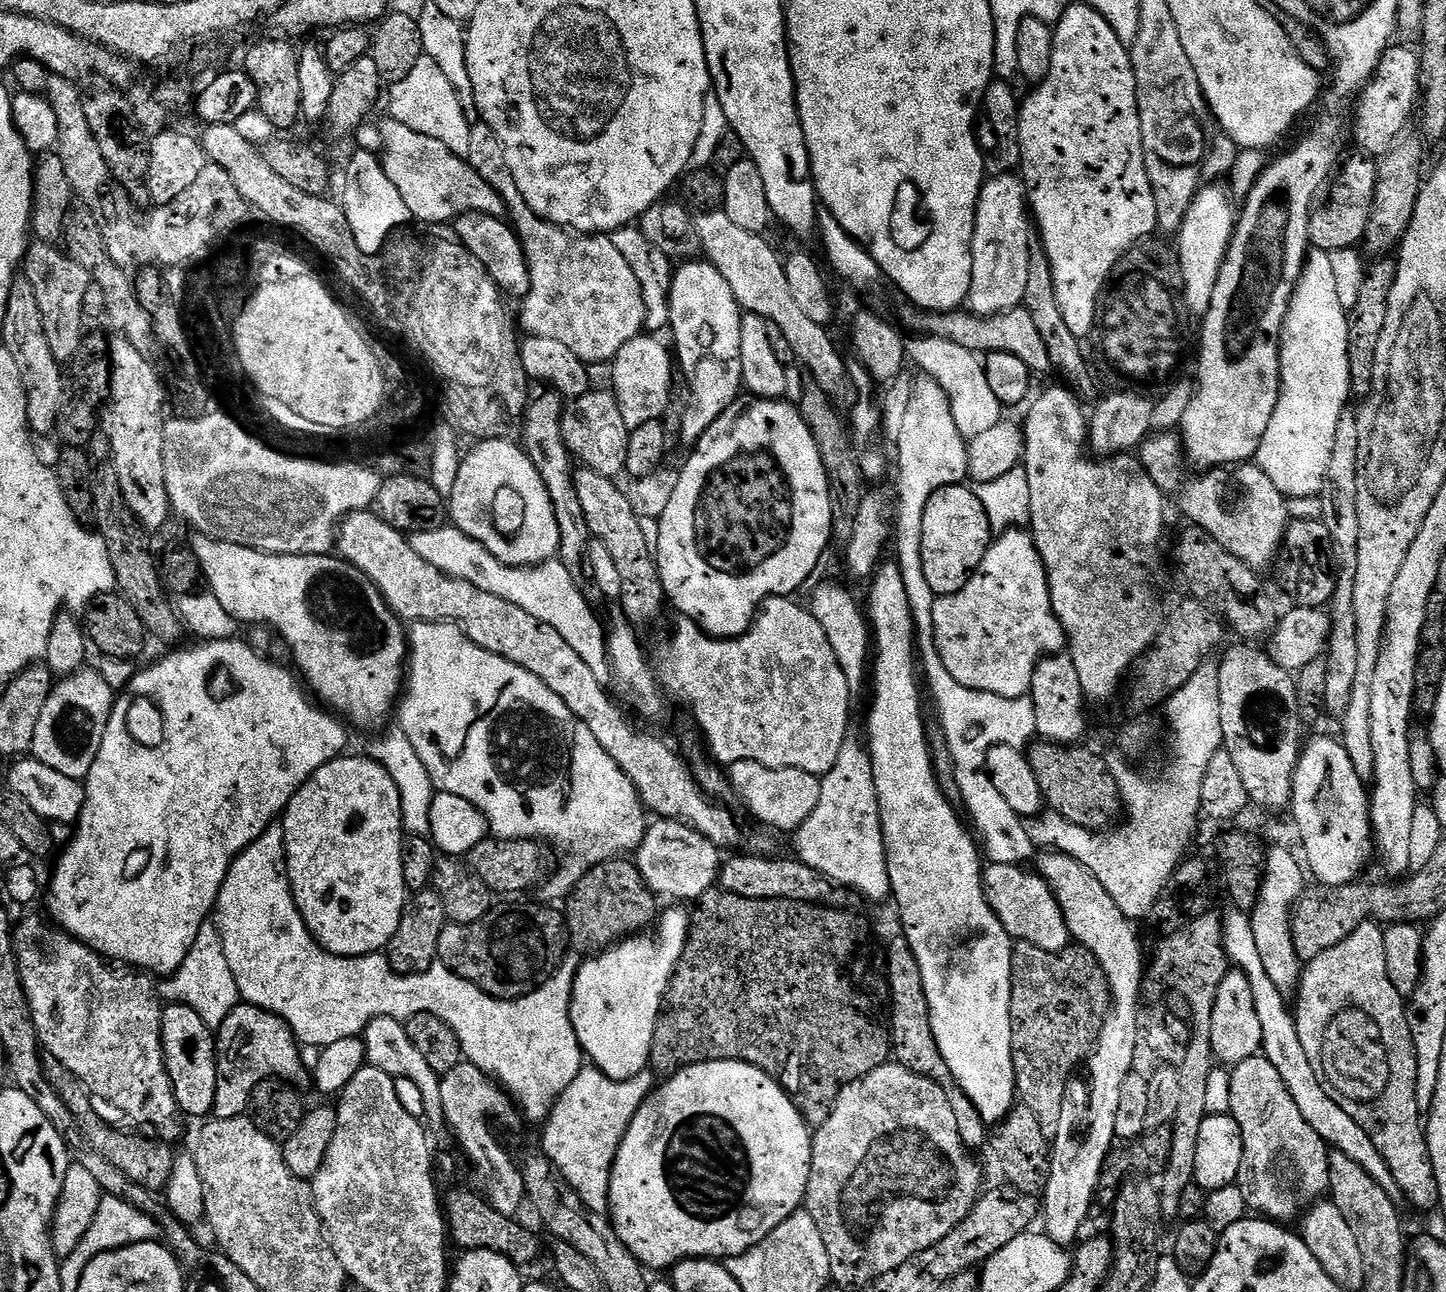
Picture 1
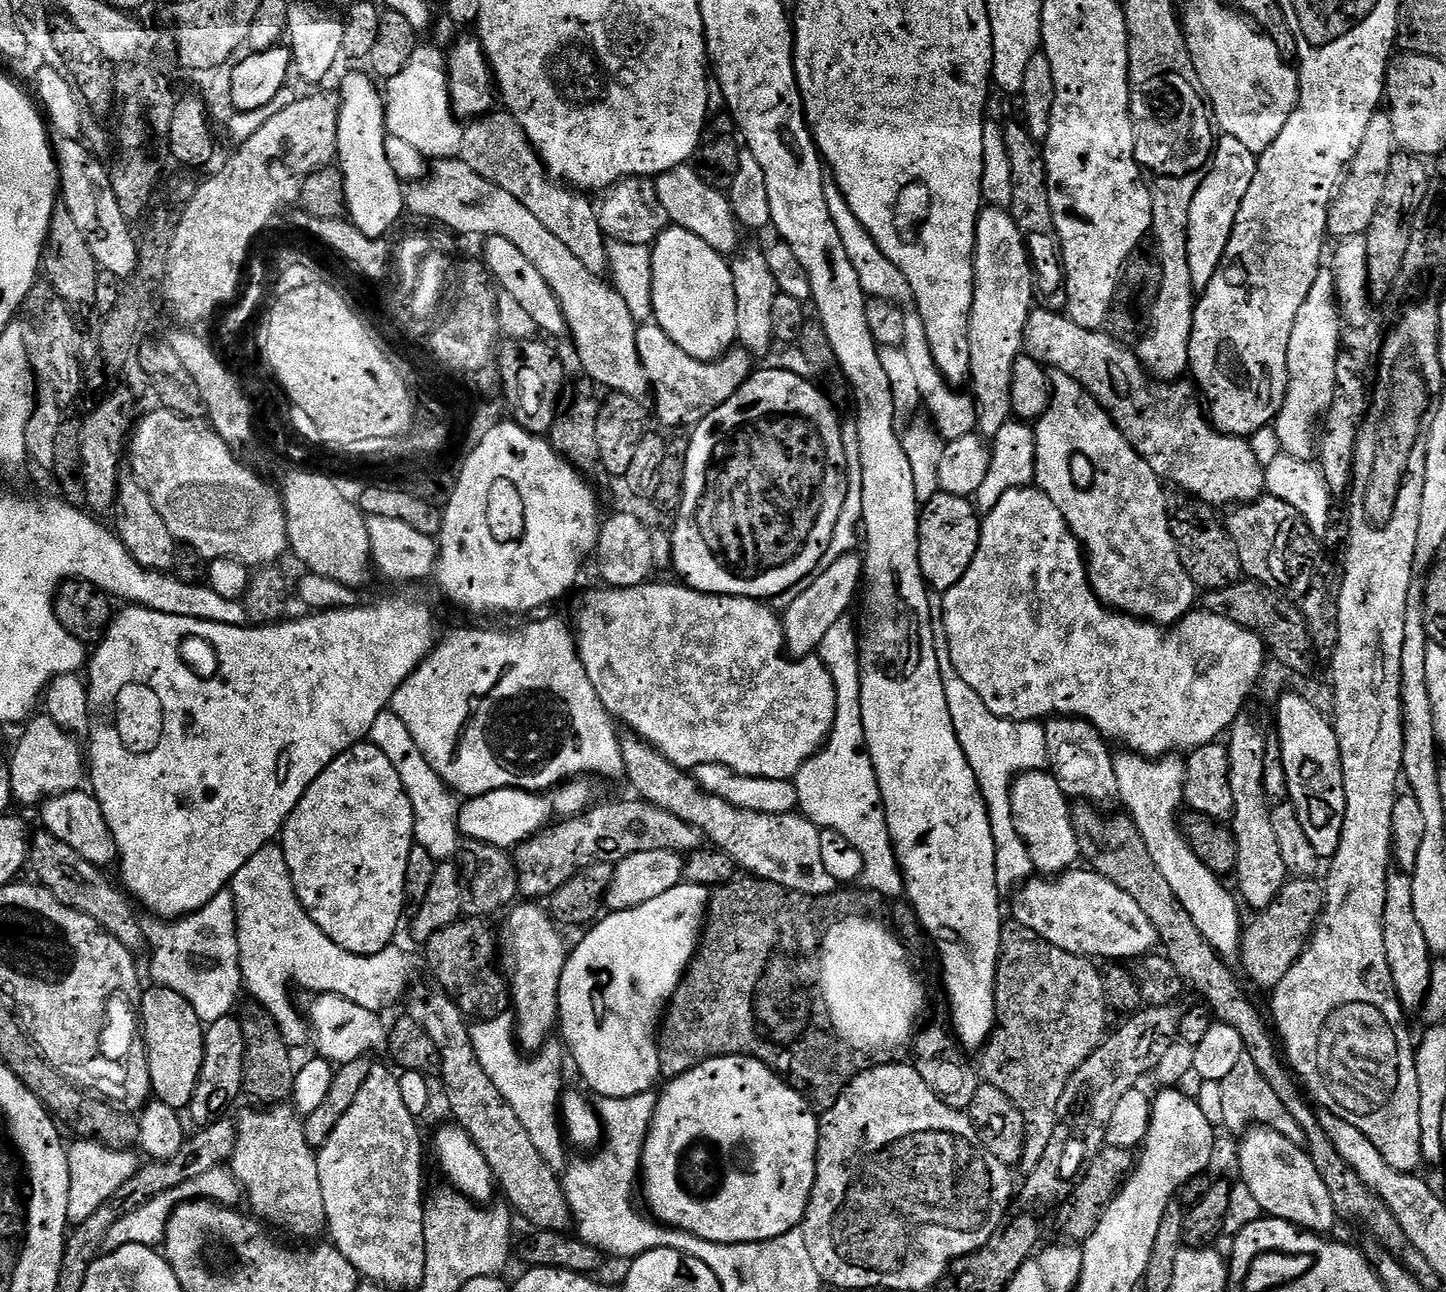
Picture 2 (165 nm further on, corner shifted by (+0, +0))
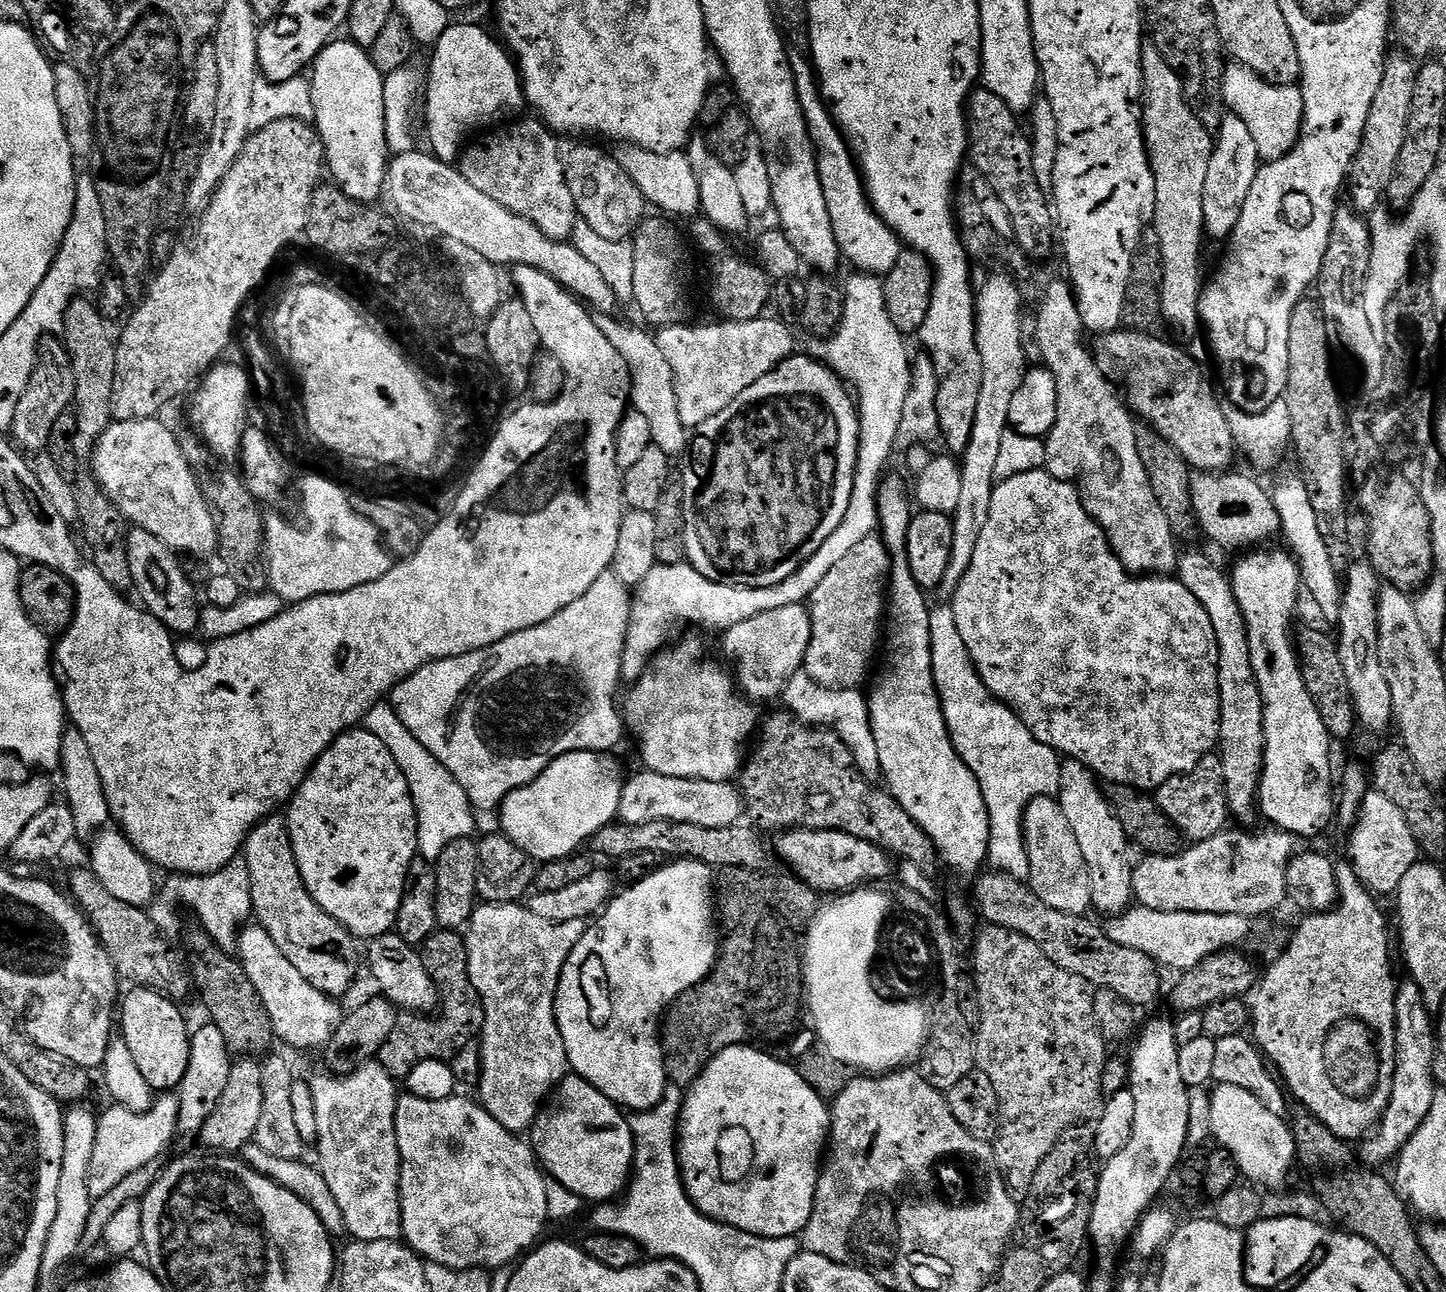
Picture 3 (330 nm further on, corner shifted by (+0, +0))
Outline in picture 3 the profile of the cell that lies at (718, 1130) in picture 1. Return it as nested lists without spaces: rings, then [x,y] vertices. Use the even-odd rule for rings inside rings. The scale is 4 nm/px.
[[[739,1044],[733,1048],[722,1050],[700,1072],[700,1077],[692,1084],[687,1085],[684,1093],[684,1105],[680,1107],[680,1123],[678,1125],[678,1155],[680,1158],[680,1176],[684,1180],[684,1188],[688,1197],[694,1202],[694,1206],[704,1216],[716,1220],[719,1224],[725,1224],[731,1228],[742,1230],[746,1234],[774,1238],[786,1238],[787,1236],[799,1237],[804,1231],[806,1222],[810,1222],[810,1214],[814,1210],[814,1194],[818,1186],[822,1161],[826,1156],[826,1145],[830,1140],[832,1117],[826,1101],[815,1092],[814,1089],[798,1074],[798,1070],[783,1060],[776,1060],[766,1051],[757,1047],[749,1047],[747,1044]]]

